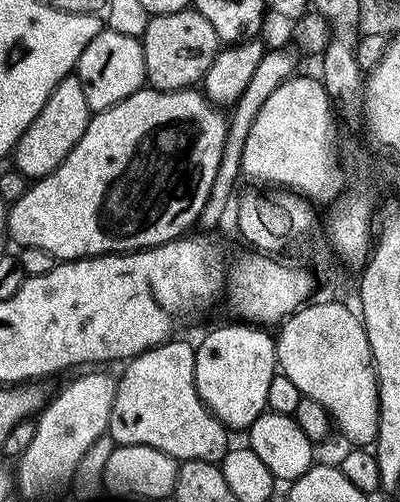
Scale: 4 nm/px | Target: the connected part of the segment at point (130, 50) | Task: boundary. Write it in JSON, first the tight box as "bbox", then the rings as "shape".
{"bbox":[76,28,146,111],"shape":[[[103,28],[84,48],[76,67],[76,77],[84,88],[84,100],[88,100],[91,111],[107,110],[109,106],[143,89],[146,65],[141,41],[124,36],[124,32]]]}

